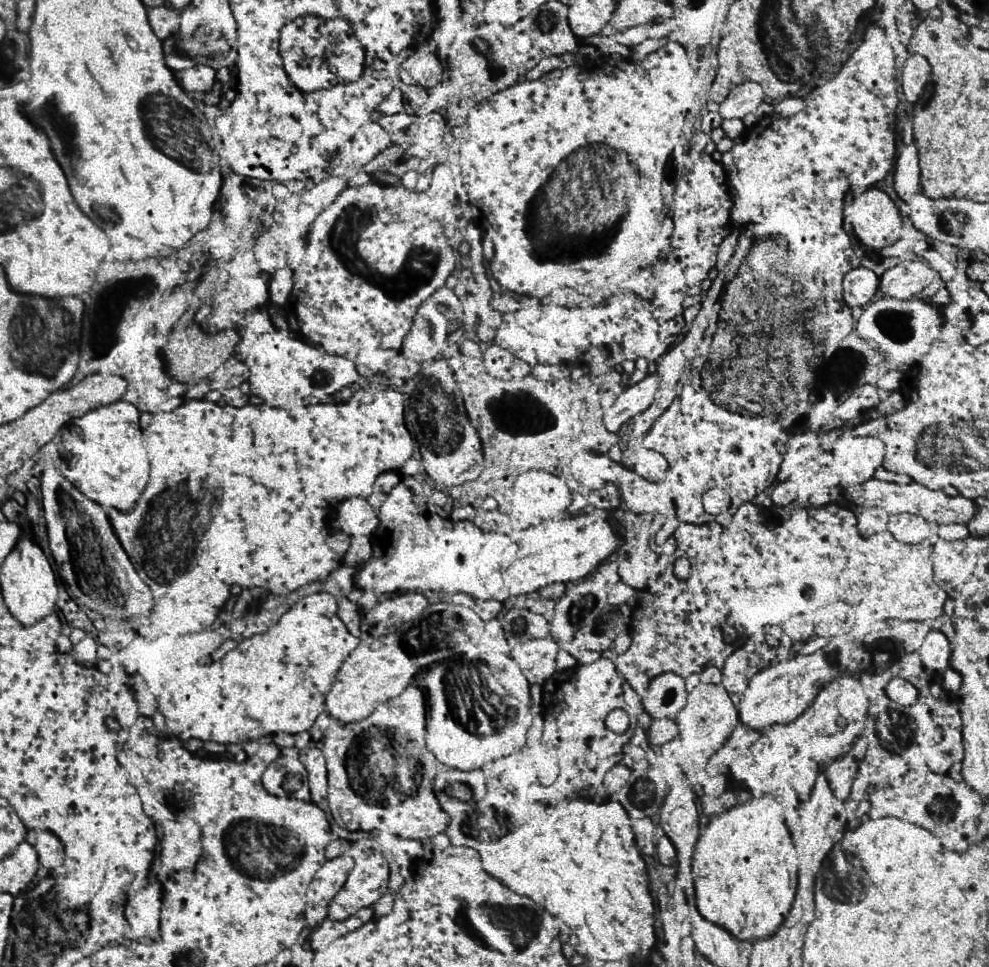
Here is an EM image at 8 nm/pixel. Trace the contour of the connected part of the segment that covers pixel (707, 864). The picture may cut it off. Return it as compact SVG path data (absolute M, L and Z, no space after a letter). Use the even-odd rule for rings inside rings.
M761 795L761 797L753 797L749 799L747 803L739 803L723 813L717 813L717 815L709 815L709 823L705 825L701 837L699 837L699 843L695 847L695 855L693 855L693 881L695 881L695 907L697 911L709 919L709 913L743 913L741 915L741 921L737 927L733 927L731 931L735 933L737 939L759 939L759 937L767 937L769 933L773 933L779 923L785 919L785 915L789 913L791 909L791 903L793 903L793 897L795 897L795 887L797 887L797 871L799 871L799 863L797 863L797 849L795 849L795 843L791 839L791 831L787 827L787 819L785 819L785 813L783 813L783 807L779 803L779 799L775 795Z

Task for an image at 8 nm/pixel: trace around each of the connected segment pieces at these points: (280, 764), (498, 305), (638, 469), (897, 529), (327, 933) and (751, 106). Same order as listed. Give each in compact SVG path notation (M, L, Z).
M289 755L277 757L263 771L261 783L267 789L267 793L271 793L271 795L309 801L305 767L297 757L289 757Z
M497 295L495 303L493 303L493 309L497 309L499 313L509 313L509 311L515 311L519 307L519 303L507 295Z
M645 447L633 449L631 455L627 453L623 459L623 465L631 467L637 475L641 475L651 483L659 483L667 471L667 461L663 459L663 455Z
M911 513L891 515L887 529L899 543L921 543L931 533L929 523L923 517Z
M359 909L355 915L347 917L347 919L341 919L341 921L333 921L333 919L323 919L315 929L313 929L313 935L311 935L311 945L317 949L319 945L327 945L331 941L335 941L337 937L365 925L369 919L373 917L373 909Z
M743 81L735 85L729 93L729 97L719 103L717 115L721 119L743 119L749 113L755 113L755 109L763 103L763 89L753 81Z

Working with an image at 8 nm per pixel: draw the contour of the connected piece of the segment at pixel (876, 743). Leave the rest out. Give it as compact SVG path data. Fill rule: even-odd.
M936 682L929 685L921 685L925 689L919 689L917 693L917 703L909 707L893 707L893 701L883 693L875 695L877 697L877 711L883 711L877 719L879 733L869 731L869 723L865 727L865 737L869 739L869 749L863 761L859 763L859 771L853 779L853 791L849 799L857 805L865 797L865 789L869 785L881 785L883 781L895 779L899 775L905 775L909 769L919 769L927 767L929 771L941 771L945 773L955 761L961 761L963 757L963 737L961 737L961 719L959 719L959 710L957 703L952 700L949 703L949 697L941 685ZM907 739L905 747L903 741ZM917 741L917 745L915 745ZM885 743L889 749L885 749Z

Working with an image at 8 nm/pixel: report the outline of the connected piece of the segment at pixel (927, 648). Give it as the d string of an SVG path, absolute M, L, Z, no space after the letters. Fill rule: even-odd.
M931 631L921 649L919 649L919 655L921 655L921 663L925 669L937 673L937 675L943 675L943 671L949 667L949 645L947 645L947 637L939 631Z

